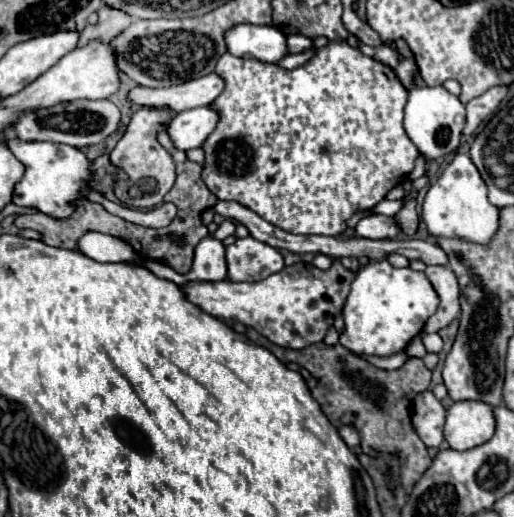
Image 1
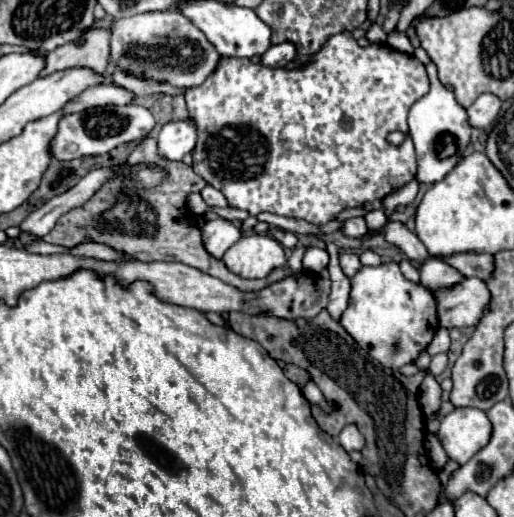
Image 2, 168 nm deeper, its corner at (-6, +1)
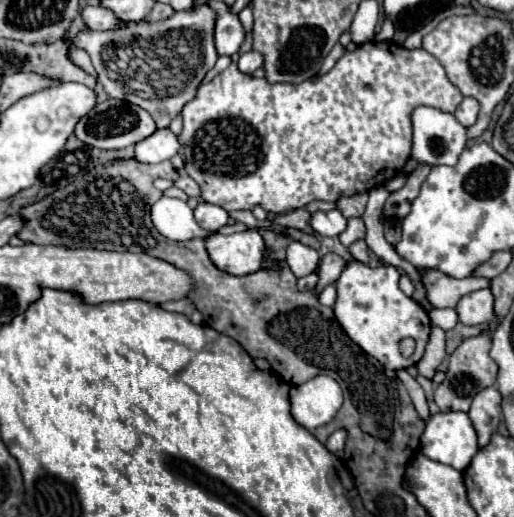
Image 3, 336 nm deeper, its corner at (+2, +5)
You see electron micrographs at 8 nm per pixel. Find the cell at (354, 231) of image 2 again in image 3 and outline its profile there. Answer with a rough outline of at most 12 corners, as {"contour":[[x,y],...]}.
{"contour":[[338,209],[316,211],[310,227],[322,237],[340,235],[348,221]]}

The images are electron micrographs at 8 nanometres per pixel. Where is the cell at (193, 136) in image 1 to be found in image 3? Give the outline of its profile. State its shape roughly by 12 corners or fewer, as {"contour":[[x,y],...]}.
{"contour":[[156,129],[136,145],[140,163],[172,159],[180,149],[170,129]]}

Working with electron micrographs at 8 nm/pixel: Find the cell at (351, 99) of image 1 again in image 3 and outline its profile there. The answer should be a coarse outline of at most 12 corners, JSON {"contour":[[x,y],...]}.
{"contour":[[368,41],[324,75],[236,63],[184,105],[206,203],[272,215],[366,193],[410,113],[462,93]]}

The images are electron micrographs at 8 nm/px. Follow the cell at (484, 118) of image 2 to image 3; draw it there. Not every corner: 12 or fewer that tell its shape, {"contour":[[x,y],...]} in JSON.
{"contour":[[472,97],[454,111],[456,119],[470,127],[478,119],[480,103]]}

